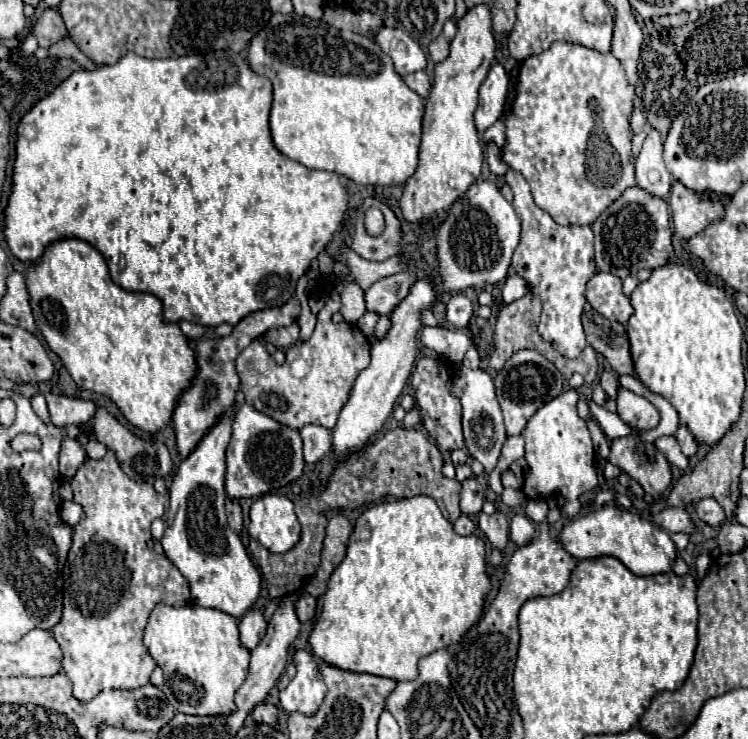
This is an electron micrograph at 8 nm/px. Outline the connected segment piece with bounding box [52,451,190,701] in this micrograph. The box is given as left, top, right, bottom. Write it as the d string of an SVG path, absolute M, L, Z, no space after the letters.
M108 451L102 459L86 459L86 463L78 469L76 477L72 479L72 489L74 489L74 501L80 503L86 511L86 517L76 525L76 533L74 533L74 543L72 543L72 549L68 553L68 563L66 563L66 579L64 579L64 613L62 613L62 621L52 629L54 631L54 639L58 641L58 645L62 647L64 651L64 673L70 677L70 681L74 683L74 697L80 699L80 701L90 701L94 699L100 691L104 689L126 689L126 691L134 691L136 687L144 687L156 667L156 661L152 659L152 655L148 655L148 649L144 647L144 641L142 641L142 633L144 633L144 627L146 627L146 621L148 621L148 615L150 611L158 605L158 603L164 603L164 605L174 605L174 607L182 607L182 605L188 605L190 603L190 587L188 587L188 581L182 577L182 573L174 567L174 563L158 553L154 553L152 549L152 535L150 535L150 523L156 519L156 517L162 517L164 515L164 509L167 508L166 499L160 494L154 491L154 487L150 483L136 483L132 479L128 479L128 475L124 475L114 451Z

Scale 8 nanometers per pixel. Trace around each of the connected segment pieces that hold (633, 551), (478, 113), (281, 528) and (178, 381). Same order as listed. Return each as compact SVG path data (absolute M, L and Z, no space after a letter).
M614 503L592 509L586 515L564 525L558 539L562 547L576 559L612 555L612 557L618 557L634 575L640 575L640 577L670 573L678 557L678 549L670 539L668 531L664 531L658 525L654 527L650 521L642 519L640 515L632 515L626 509L616 507Z
M496 63L490 67L490 73L484 79L478 93L479 101L474 113L474 125L482 135L490 125L494 125L500 119L504 111L504 103L508 95L508 75L502 65Z
M264 495L254 501L250 509L250 525L248 525L250 537L260 541L268 551L272 553L286 553L300 541L300 521L294 513L294 503L288 497L282 495Z
M80 239L52 243L44 257L28 267L26 283L38 329L48 341L48 347L62 359L76 385L110 397L134 427L146 433L164 431L172 421L178 397L192 385L198 373L198 363L180 325L164 323L160 299L152 293L132 293L118 287L110 279L100 251Z

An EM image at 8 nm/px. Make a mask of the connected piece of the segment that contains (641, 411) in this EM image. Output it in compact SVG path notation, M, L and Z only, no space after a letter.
M620 389L618 391L618 415L624 423L628 423L630 427L636 427L640 431L646 429L654 429L660 421L658 409L644 397L628 391L628 389Z

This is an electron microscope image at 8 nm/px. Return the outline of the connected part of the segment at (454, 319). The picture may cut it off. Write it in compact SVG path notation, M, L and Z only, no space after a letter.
M454 293L446 305L446 315L448 315L448 323L454 325L456 329L468 327L470 317L474 315L470 299L462 293Z

